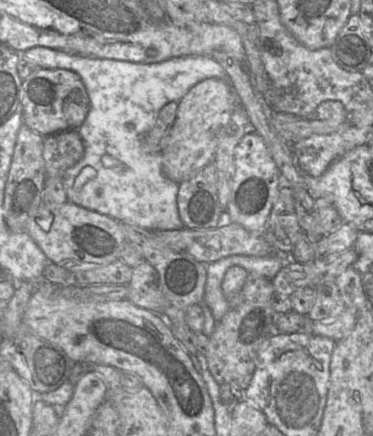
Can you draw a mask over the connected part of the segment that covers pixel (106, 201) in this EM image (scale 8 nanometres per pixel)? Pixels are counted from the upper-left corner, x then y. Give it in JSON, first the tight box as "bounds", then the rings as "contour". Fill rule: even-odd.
{"bounds":[17,46,227,230],"contour":[[[36,46],[29,48],[23,52],[17,52],[20,58],[36,65],[37,67],[46,69],[66,69],[72,71],[79,75],[81,81],[83,82],[89,100],[90,108],[89,112],[82,123],[82,125],[77,129],[84,145],[84,153],[82,158],[72,167],[67,169],[62,175],[62,180],[67,193],[67,200],[75,203],[84,208],[97,211],[101,214],[110,216],[117,220],[118,222],[129,223],[132,225],[139,226],[147,230],[180,230],[185,228],[178,214],[177,209],[177,194],[179,189],[179,184],[168,179],[162,171],[162,155],[148,153],[143,149],[142,137],[154,126],[157,115],[161,108],[163,108],[169,102],[179,102],[185,94],[197,83],[208,78],[219,78],[227,80],[225,71],[223,67],[218,64],[212,57],[209,56],[184,56],[168,59],[158,63],[152,64],[142,64],[128,61],[119,61],[113,59],[86,57],[76,54],[69,54],[56,49],[51,49],[44,46]]]}

